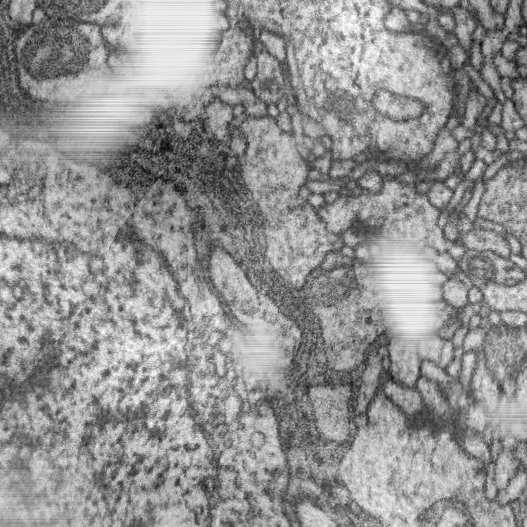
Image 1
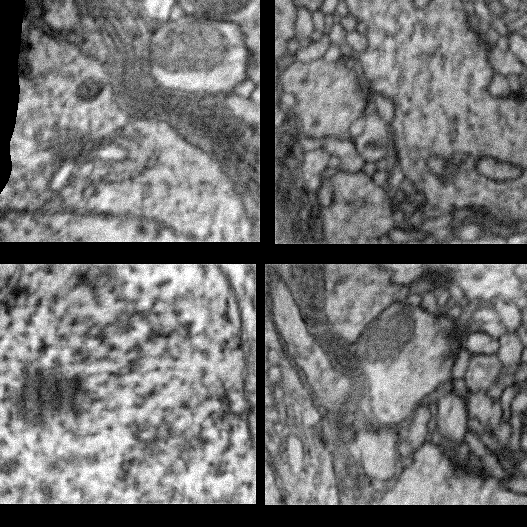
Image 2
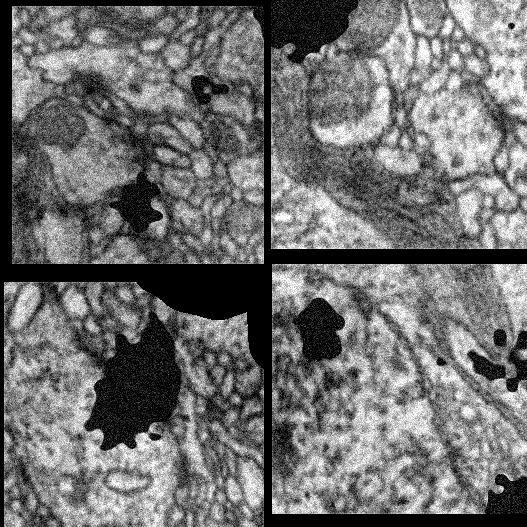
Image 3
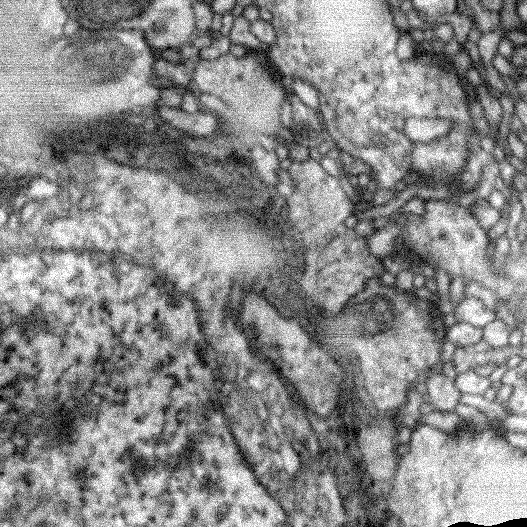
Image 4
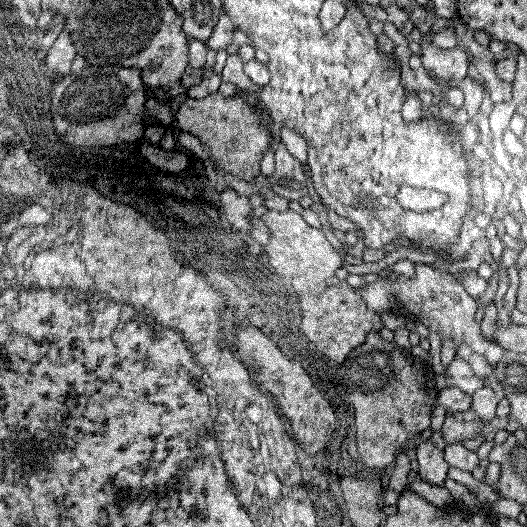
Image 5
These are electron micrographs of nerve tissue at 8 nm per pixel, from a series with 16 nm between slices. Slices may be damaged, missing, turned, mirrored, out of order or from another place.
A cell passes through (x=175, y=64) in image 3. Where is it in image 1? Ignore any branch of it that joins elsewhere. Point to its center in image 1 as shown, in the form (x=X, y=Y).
(x=440, y=195)

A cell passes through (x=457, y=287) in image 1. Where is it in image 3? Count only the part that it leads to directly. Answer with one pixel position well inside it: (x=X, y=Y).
(x=203, y=166)

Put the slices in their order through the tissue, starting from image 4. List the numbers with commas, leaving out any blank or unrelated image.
4, 5, 1, 2, 3

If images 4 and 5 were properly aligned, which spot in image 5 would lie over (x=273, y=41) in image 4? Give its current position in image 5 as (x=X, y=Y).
(x=267, y=83)

